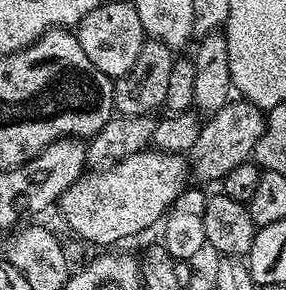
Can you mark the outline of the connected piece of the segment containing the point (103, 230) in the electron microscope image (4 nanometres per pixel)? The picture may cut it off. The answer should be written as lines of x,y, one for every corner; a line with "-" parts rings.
146,149
140,151
139,153
131,153
131,157
126,159
119,159
116,163
110,163
104,169
89,169
86,170
84,175
80,175
75,181
75,185
71,185
71,189
67,189
61,194
59,200
59,208
61,207
61,215
65,218
65,223
78,235
81,239
86,239
89,243
98,243
101,246
101,249
109,249
112,243
117,243
120,239
129,239
132,235
137,235
140,231
145,231
148,227
156,228
158,224
164,220
166,211
169,210
169,207
175,201
175,197
179,197
179,193
183,190
186,190
187,182
187,159
185,155
172,155
166,151
159,151
156,149

